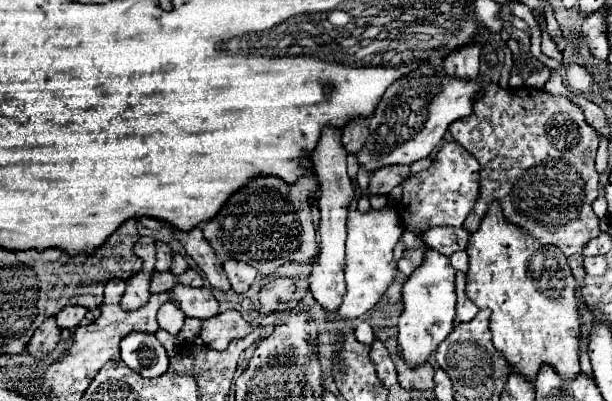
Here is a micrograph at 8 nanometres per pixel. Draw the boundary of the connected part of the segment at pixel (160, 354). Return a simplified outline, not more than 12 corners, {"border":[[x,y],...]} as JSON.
{"border":[[128,333],[122,361],[142,377],[168,369],[166,349],[148,333]]}

